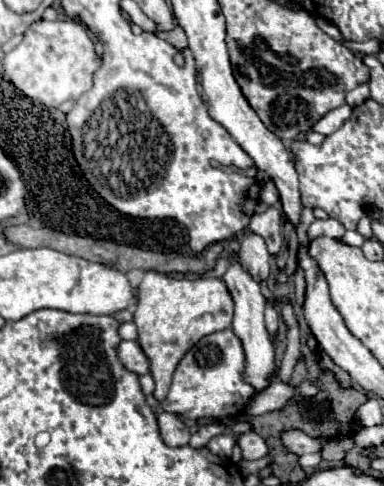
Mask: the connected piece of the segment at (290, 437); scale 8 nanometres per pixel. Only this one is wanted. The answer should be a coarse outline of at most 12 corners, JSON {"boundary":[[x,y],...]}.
{"boundary":[[284,430],[280,440],[296,456],[318,452],[320,442],[302,430]]}

